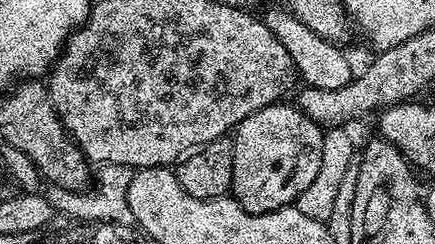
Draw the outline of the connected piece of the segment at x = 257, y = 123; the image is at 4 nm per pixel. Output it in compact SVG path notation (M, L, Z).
M276 103L265 107L261 111L253 111L233 131L233 183L230 196L247 213L272 213L278 209L285 209L296 204L298 196L321 171L321 149L324 128L309 115L299 110L298 104Z

